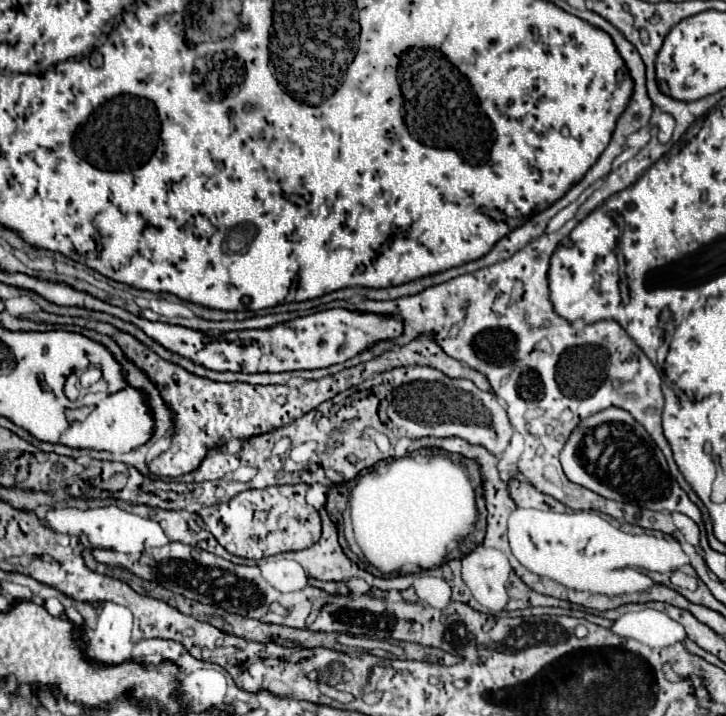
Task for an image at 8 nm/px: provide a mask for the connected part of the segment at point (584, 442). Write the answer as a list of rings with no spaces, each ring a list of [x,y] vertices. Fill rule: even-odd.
[[[608,407],[578,425],[560,455],[566,477],[606,499],[646,507],[652,511],[678,511],[692,521],[702,523],[700,509],[680,489],[668,471],[662,451],[656,447],[646,429],[624,409]]]

